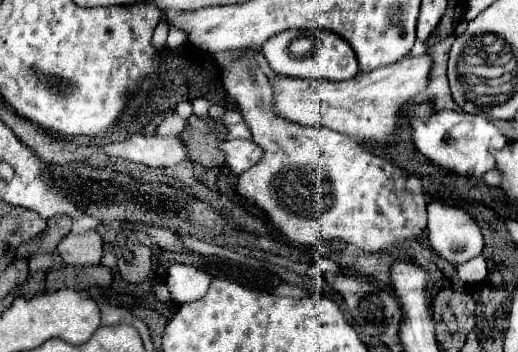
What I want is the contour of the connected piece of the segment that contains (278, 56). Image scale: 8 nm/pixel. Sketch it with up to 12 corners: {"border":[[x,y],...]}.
{"border":[[286,30],[262,52],[276,74],[350,80],[350,44],[328,30]]}

